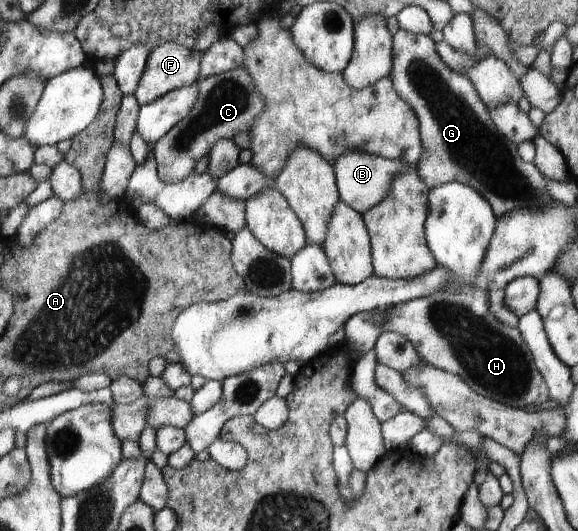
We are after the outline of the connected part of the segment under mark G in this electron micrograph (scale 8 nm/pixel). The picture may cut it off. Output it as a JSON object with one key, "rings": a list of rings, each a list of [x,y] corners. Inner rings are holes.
{"rings":[[[402,29],[393,35],[389,77],[394,90],[412,106],[417,116],[424,154],[415,169],[429,189],[447,182],[466,184],[490,204],[496,220],[512,210],[526,207],[542,210],[543,206],[556,202],[537,166],[522,160],[518,145],[496,130],[474,84],[442,62],[435,41],[429,35]]]}

